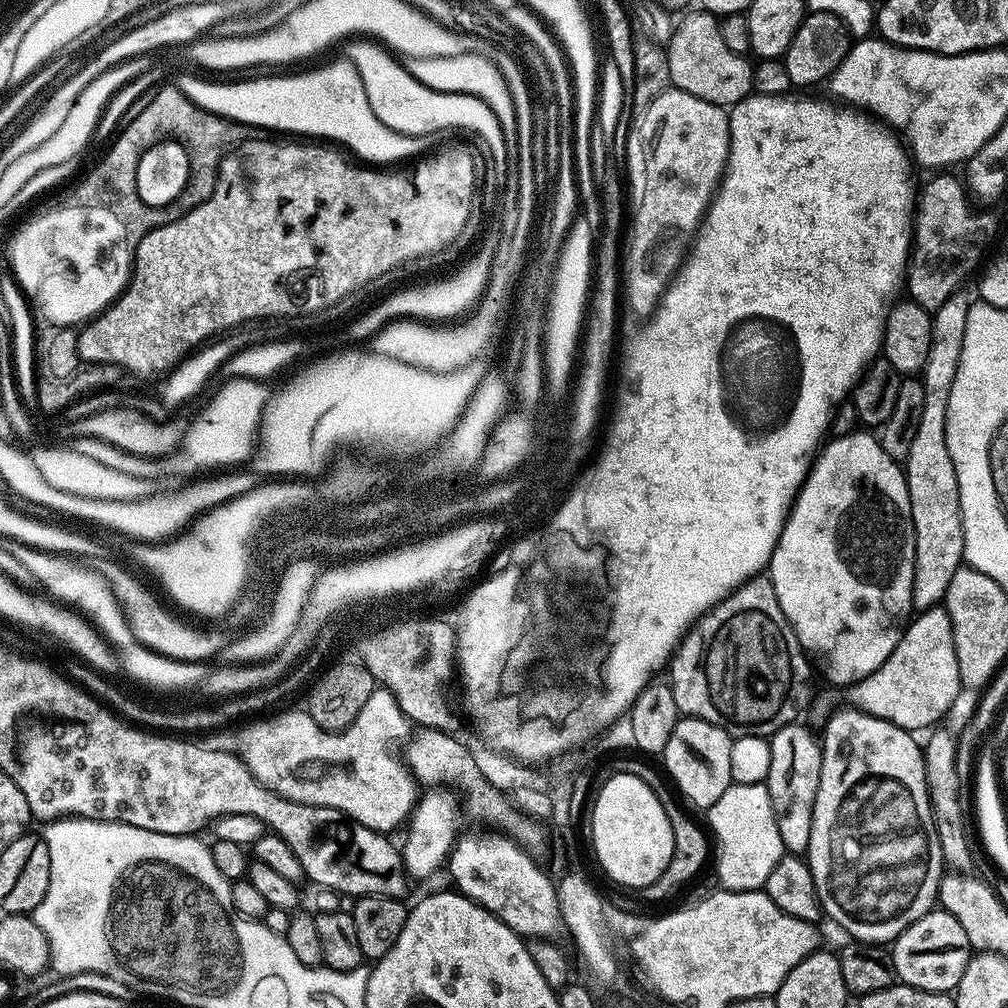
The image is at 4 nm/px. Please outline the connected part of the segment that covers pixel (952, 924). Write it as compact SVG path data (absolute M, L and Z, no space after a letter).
M939 906L906 926L906 930L902 930L890 945L890 963L895 979L927 992L951 993L962 978L962 970L966 970L969 955L966 930L962 930L954 914Z

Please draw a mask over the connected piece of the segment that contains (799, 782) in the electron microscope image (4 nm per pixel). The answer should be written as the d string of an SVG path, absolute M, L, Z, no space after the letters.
M801 722L784 724L770 737L770 774L766 781L770 803L777 818L778 832L788 854L807 853L814 798L822 778L822 744Z

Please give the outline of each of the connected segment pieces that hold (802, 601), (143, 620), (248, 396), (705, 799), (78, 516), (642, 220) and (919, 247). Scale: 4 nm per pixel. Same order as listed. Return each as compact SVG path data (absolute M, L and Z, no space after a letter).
M871 431L848 432L837 440L829 439L817 451L810 467L808 475L804 477L804 485L792 501L788 509L788 519L784 521L784 529L778 538L776 548L772 551L770 565L770 579L774 586L774 594L778 598L778 606L782 614L790 622L798 642L804 647L804 655L814 665L815 671L820 672L832 684L844 684L851 686L857 684L862 678L874 674L890 658L894 646L898 646L902 635L902 626L909 623L913 615L912 587L914 586L914 522L910 514L910 494L906 486L903 467L880 444L879 439Z
M96 559L92 564L110 584L111 590L128 620L129 631L133 632L136 640L146 648L174 660L183 660L184 663L208 662L208 659L218 653L221 655L225 651L226 640L222 635L192 628L180 622L158 602L149 588L132 574L133 571L128 568L122 570L118 566L114 566L110 559L107 561Z
M242 377L229 379L216 392L216 397L208 404L208 441L204 448L208 453L204 460L208 464L217 464L217 469L224 470L229 466L240 466L243 460L251 461L257 451L256 432L261 431L260 420L264 407L268 404L270 388L259 379Z
M680 716L674 730L670 730L670 740L666 742L662 753L663 771L675 791L681 797L684 795L694 807L710 809L733 783L730 774L732 738L730 733L722 730L722 726L714 726L714 722L693 716Z
M224 470L220 476L208 476L205 480L196 480L177 492L164 492L161 496L145 495L139 500L91 500L75 496L72 504L78 504L68 510L68 518L73 521L89 520L92 524L101 524L112 532L121 532L124 536L133 536L136 542L164 542L183 533L197 518L205 514L206 509L217 508L230 500L245 495L258 484L255 471Z
M668 87L646 110L639 113L636 124L636 136L628 140L628 176L626 192L630 197L630 231L626 236L626 251L622 256L622 292L626 304L632 307L636 316L651 317L660 303L672 277L680 271L690 245L704 223L704 213L708 210L720 179L724 177L724 168L728 165L730 150L729 109L720 108L714 102L705 102L703 98L694 98L681 88Z
M948 174L933 175L936 176L933 180L922 184L914 201L912 246L906 273L906 292L908 288L911 303L931 313L936 312L950 294L957 292L963 285L960 283L975 270L976 263L985 259L990 248L988 243L993 239L992 244L998 236L995 218L972 208L965 181L959 175L944 175Z

